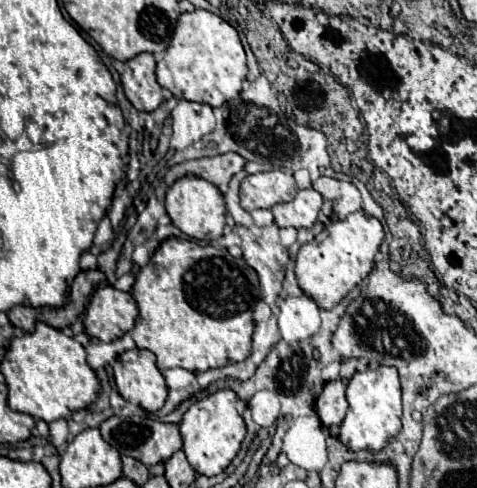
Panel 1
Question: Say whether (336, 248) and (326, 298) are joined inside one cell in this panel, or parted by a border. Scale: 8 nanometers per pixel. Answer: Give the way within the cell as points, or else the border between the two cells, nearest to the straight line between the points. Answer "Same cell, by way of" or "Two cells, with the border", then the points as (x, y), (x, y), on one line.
Same cell, by way of (325, 277)

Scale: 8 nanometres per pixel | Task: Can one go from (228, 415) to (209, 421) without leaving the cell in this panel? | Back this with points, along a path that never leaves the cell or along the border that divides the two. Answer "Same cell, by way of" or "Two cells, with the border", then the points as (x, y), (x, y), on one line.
Same cell, by way of (218, 420)

